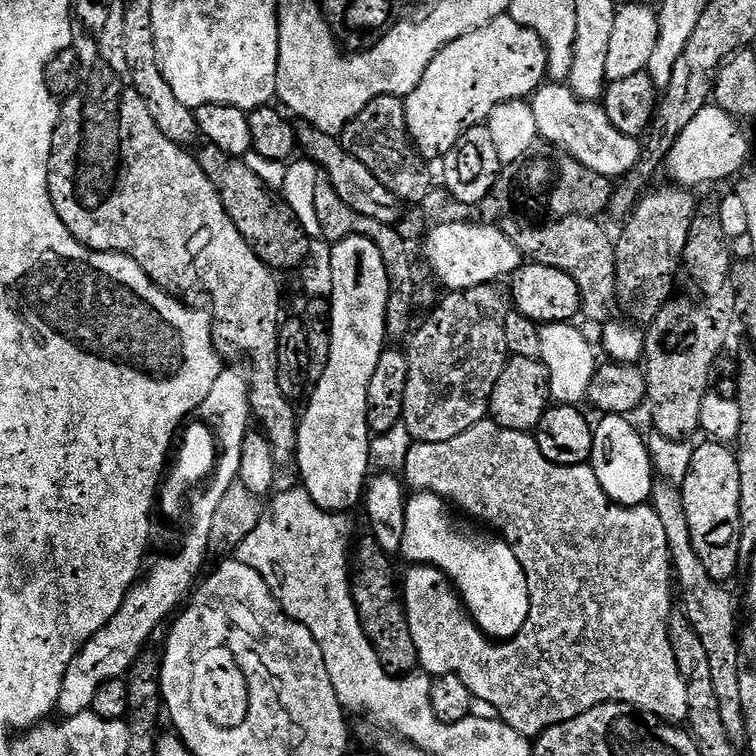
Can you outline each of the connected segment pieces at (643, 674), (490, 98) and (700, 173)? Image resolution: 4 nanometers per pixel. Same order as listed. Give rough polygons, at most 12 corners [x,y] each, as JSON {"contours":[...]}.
{"contours":[[[490,418],[409,489],[489,524],[532,609],[479,638],[441,568],[429,676],[535,738],[600,704],[688,719],[662,518]],[[510,15],[450,42],[403,97],[439,161],[500,104],[548,76],[546,46]],[[715,106],[678,134],[666,169],[697,190],[739,177],[741,121]]]}

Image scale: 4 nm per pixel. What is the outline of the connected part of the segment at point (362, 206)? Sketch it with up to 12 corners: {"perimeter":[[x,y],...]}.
{"perimeter":[[304,122],[298,144],[350,210],[393,226],[405,205],[337,137]]}

